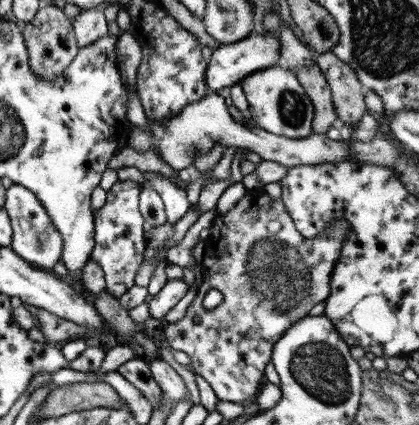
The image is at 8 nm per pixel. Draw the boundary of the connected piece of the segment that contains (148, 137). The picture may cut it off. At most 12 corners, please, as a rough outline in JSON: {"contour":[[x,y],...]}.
{"contour":[[209,92],[149,131],[136,155],[157,152],[176,171],[217,142],[287,167],[353,160],[326,134],[291,140],[231,117]]}

